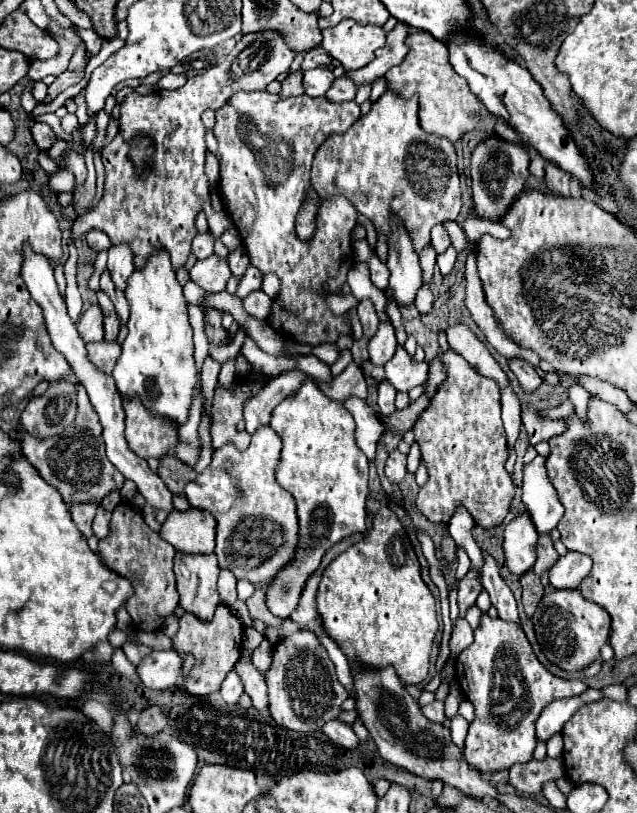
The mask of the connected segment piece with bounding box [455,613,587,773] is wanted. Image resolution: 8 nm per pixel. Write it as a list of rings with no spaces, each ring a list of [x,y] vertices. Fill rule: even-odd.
[[[487,613],[481,617],[481,627],[475,631],[475,641],[467,647],[455,663],[455,681],[461,685],[463,695],[475,707],[475,719],[469,723],[469,733],[463,747],[463,759],[475,767],[479,773],[495,773],[509,769],[515,763],[527,763],[533,759],[533,749],[537,745],[535,721],[539,713],[555,699],[577,697],[587,691],[581,679],[565,681],[551,675],[535,657],[523,629],[517,623],[505,623],[501,619],[491,619]]]

